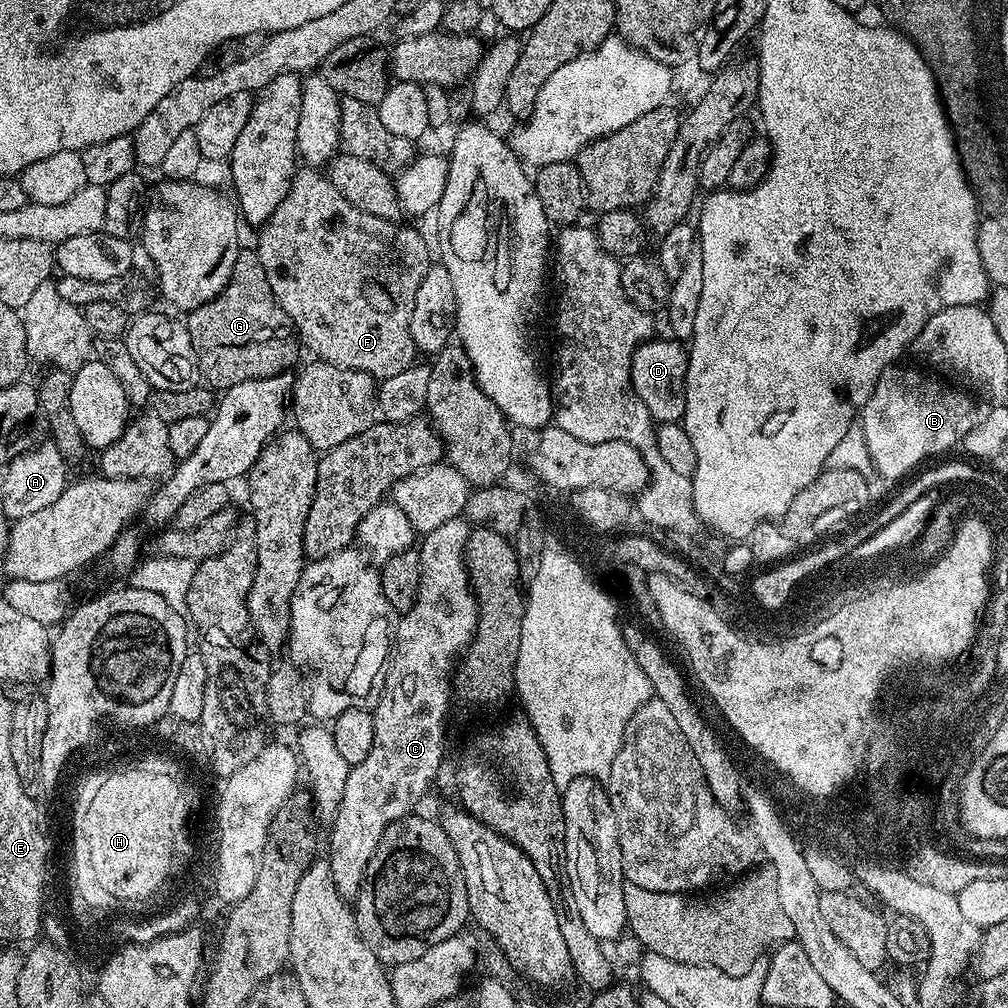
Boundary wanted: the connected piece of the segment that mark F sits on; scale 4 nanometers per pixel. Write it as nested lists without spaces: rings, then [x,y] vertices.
[[[304,166],[297,171],[296,175],[292,177],[292,185],[290,190],[286,194],[286,198],[282,198],[282,202],[278,202],[278,210],[274,210],[274,214],[270,214],[270,218],[263,226],[259,229],[260,241],[254,244],[254,250],[260,256],[262,262],[262,270],[266,270],[266,282],[270,282],[270,290],[274,290],[274,298],[282,306],[282,310],[286,310],[286,314],[292,319],[292,325],[296,328],[296,334],[300,338],[301,345],[305,349],[308,348],[313,352],[317,361],[325,364],[333,364],[339,368],[345,368],[346,370],[358,370],[359,372],[365,372],[370,374],[372,379],[381,382],[388,378],[393,378],[394,374],[399,374],[402,371],[417,363],[418,360],[418,349],[414,338],[410,334],[410,314],[414,314],[414,298],[418,294],[418,286],[422,286],[422,278],[426,278],[426,270],[430,267],[430,259],[428,260],[428,244],[424,241],[424,236],[416,228],[407,228],[404,222],[397,222],[394,220],[387,220],[386,218],[374,218],[374,214],[366,214],[360,212],[355,206],[346,200],[342,194],[342,190],[338,190],[338,186],[334,186],[331,175],[325,174],[323,171],[317,170],[315,167]]]

